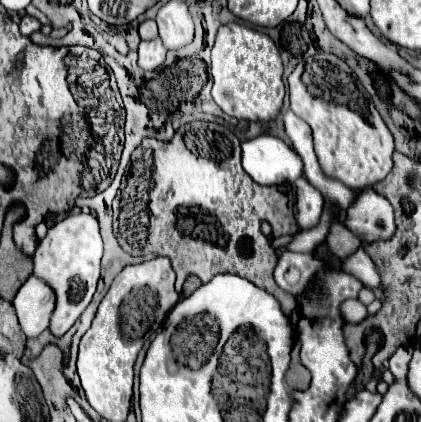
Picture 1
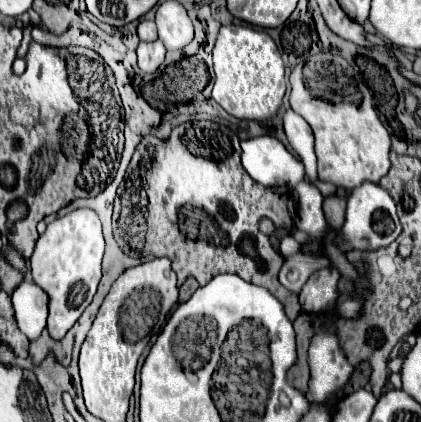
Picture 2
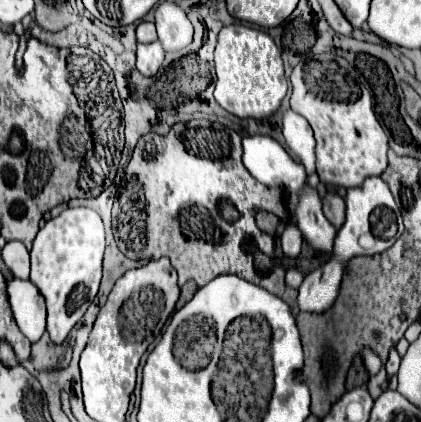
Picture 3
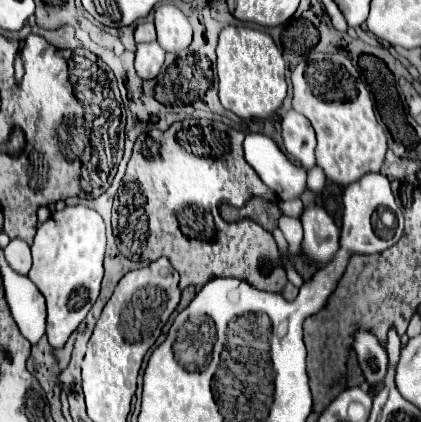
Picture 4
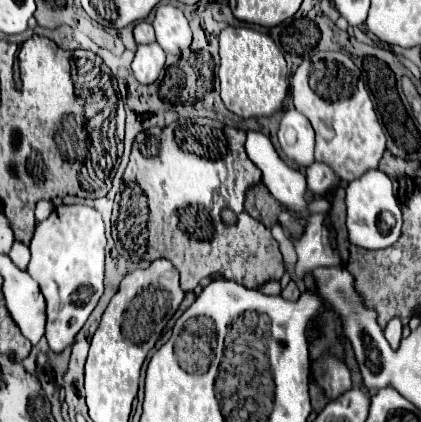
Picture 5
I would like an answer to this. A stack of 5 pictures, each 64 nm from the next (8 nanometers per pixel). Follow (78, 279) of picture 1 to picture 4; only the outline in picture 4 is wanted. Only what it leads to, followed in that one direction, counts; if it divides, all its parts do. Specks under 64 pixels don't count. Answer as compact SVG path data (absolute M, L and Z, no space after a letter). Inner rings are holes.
M68 206L54 212L44 224L40 224L32 244L32 270L28 278L38 286L46 298L48 320L46 336L52 348L62 348L68 336L90 312L98 298L102 282L102 258L106 248L104 220L102 216L86 206Z

